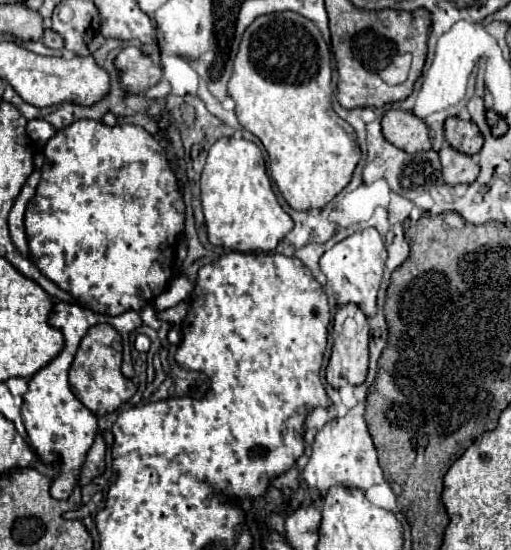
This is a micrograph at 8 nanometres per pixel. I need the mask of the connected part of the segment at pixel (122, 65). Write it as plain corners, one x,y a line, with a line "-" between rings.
138,46
122,48
114,58
114,64
120,72
120,82
126,94
142,94
162,78
162,68
154,66
152,58
144,56

